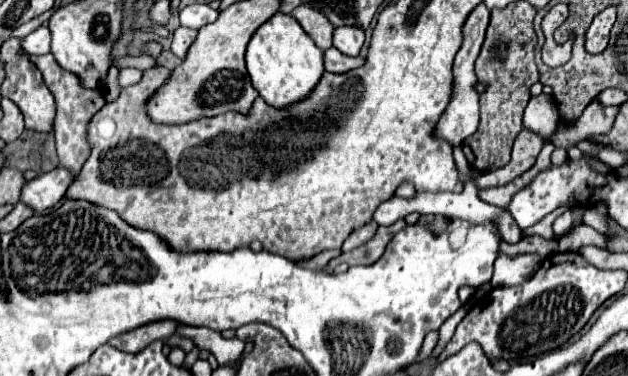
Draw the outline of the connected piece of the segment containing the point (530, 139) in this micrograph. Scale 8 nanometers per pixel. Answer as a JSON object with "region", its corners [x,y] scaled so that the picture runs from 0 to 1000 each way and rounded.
{"region":[[[834,340],[825,356],[825,367],[818,372],[815,426],[787,457],[764,457],[761,468],[755,468],[755,489],[764,505],[771,505],[771,500],[783,500],[783,495],[815,484],[822,468],[828,468],[831,457],[838,457],[841,447],[850,441],[857,410],[863,399],[863,383],[866,383],[866,372],[854,351]]]}

